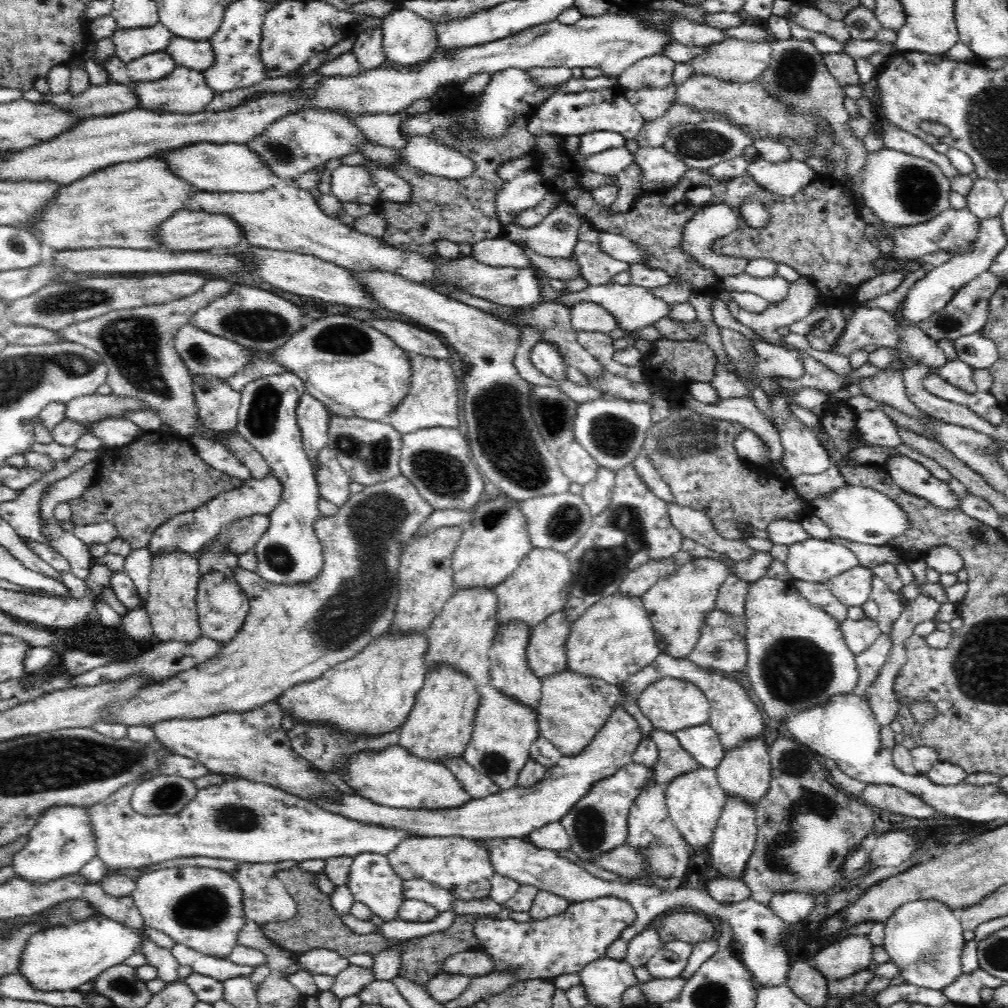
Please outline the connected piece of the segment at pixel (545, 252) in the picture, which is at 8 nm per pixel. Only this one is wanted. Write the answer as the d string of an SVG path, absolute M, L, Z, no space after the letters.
M566 200L558 204L558 208L554 209L546 218L542 219L534 227L522 227L520 225L508 225L503 229L503 236L508 240L512 240L516 244L525 244L527 248L542 254L542 256L568 258L574 252L577 240L578 229L581 223L582 215L580 215L574 205Z

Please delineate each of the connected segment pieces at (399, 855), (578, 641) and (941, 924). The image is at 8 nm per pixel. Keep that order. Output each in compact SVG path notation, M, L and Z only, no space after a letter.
M462 836L406 838L387 858L396 875L403 881L426 880L442 889L450 890L456 900L488 897L492 878L497 874L483 840Z
M616 591L604 595L573 623L566 640L568 669L617 685L648 666L659 654L656 633L641 596L630 597Z
M932 899L904 903L885 922L883 948L888 952L892 962L900 967L900 977L908 984L943 990L962 974L961 954L964 948L964 927L952 907Z

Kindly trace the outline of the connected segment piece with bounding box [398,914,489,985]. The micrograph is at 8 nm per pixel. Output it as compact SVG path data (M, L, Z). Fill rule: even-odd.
M478 914L457 915L452 926L442 932L401 943L401 961L398 975L418 984L426 985L442 970L442 966L448 958L467 951L482 950L483 945L474 933L474 924L476 924L476 920L488 917L488 915Z

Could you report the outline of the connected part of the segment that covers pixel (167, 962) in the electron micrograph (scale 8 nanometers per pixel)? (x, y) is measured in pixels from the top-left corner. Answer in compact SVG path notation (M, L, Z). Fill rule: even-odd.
M146 938L141 953L146 956L148 963L158 969L159 977L146 983L151 994L160 992L166 983L178 980L178 967L181 964L173 957L170 950L161 948Z

